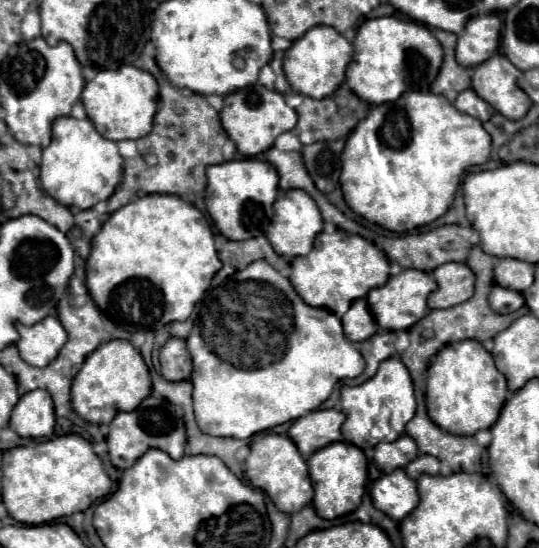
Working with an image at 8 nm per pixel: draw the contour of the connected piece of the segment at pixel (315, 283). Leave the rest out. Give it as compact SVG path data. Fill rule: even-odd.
M345 231L321 233L315 239L313 251L291 261L291 283L301 299L311 307L321 307L339 317L349 309L351 301L365 297L373 287L381 287L389 279L389 261L381 249L359 235Z

